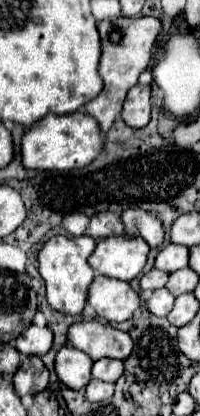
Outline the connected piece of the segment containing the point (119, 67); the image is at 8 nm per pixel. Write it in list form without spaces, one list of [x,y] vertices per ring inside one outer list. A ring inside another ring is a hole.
[[[118,16],[114,20],[104,20],[98,24],[98,34],[102,44],[98,72],[104,80],[104,88],[94,100],[84,104],[84,112],[98,120],[102,134],[106,134],[114,124],[114,120],[120,116],[126,92],[138,82],[140,72],[144,72],[146,66],[150,64],[152,48],[154,48],[156,36],[160,34],[160,28],[162,28],[160,20],[152,16],[138,16],[134,20],[124,20],[122,16]]]

